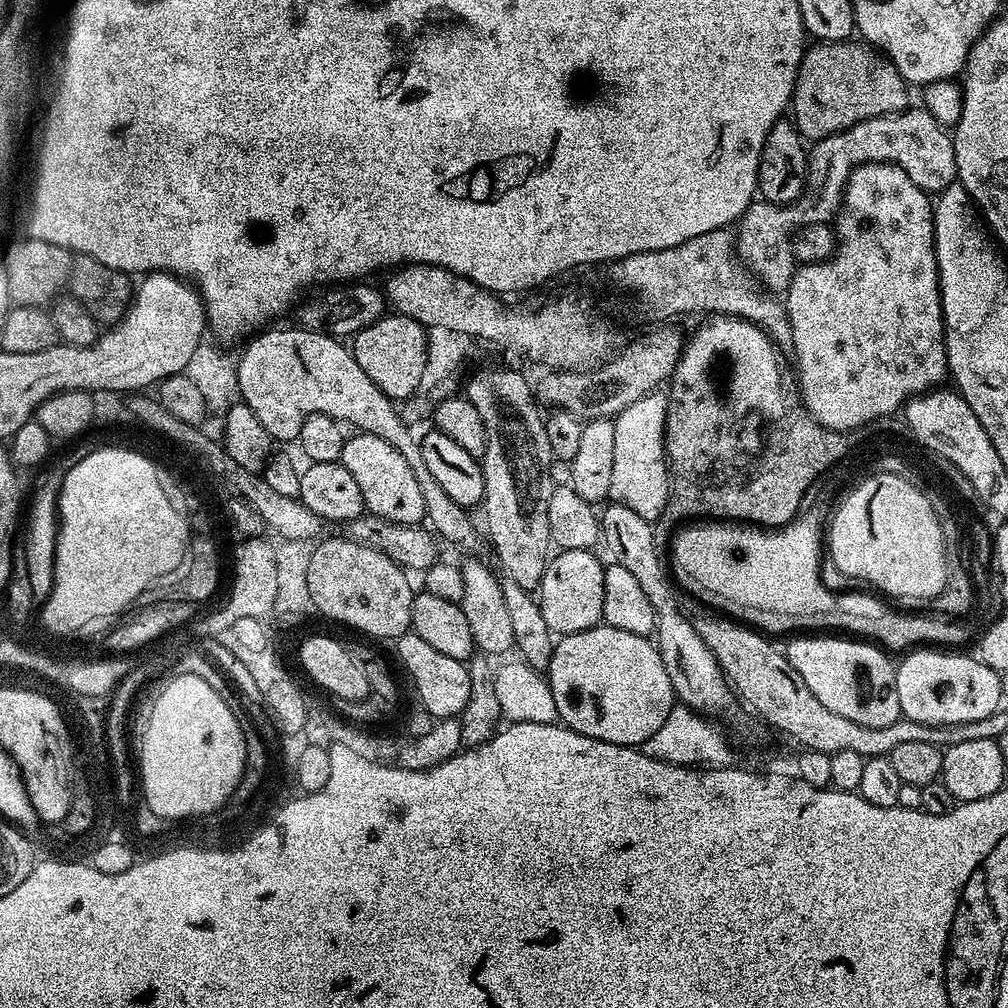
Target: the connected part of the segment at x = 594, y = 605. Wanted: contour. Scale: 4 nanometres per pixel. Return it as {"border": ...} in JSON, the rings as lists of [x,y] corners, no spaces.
{"border":[[[560,550],[549,559],[538,589],[538,603],[549,632],[581,632],[595,628],[603,621],[605,565],[600,564],[596,554],[592,550]]]}

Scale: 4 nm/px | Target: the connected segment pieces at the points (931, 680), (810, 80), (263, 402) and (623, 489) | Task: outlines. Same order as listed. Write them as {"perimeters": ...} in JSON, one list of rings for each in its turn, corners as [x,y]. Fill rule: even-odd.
{"perimeters":[[[[912,650],[903,657],[901,664],[895,665],[896,689],[898,690],[898,702],[900,710],[905,720],[922,722],[923,724],[961,724],[962,722],[978,722],[980,718],[986,718],[994,714],[1001,707],[1002,697],[1000,695],[1000,673],[994,671],[990,666],[986,666],[982,661],[977,660],[975,655],[959,656],[956,650]]],[[[849,38],[847,40],[833,40],[831,42],[816,42],[805,51],[802,62],[800,63],[800,73],[796,76],[796,89],[792,91],[792,102],[790,105],[791,115],[794,117],[794,123],[799,130],[801,137],[805,141],[815,142],[817,140],[825,140],[827,136],[834,135],[835,132],[846,130],[850,126],[854,126],[859,120],[869,120],[875,116],[889,116],[895,112],[903,112],[909,107],[908,92],[910,92],[909,85],[905,84],[902,74],[898,74],[898,70],[892,65],[887,56],[882,52],[876,51],[871,44],[867,42],[859,42],[855,44],[855,39]]],[[[299,326],[275,328],[255,335],[252,338],[254,340],[245,346],[244,353],[235,361],[240,387],[239,399],[248,404],[250,410],[254,410],[254,418],[258,418],[262,426],[266,426],[273,441],[295,441],[302,430],[302,422],[306,422],[310,414],[326,414],[345,425],[353,424],[356,427],[353,429],[361,433],[390,442],[390,446],[394,446],[394,450],[398,450],[398,454],[402,454],[402,458],[410,462],[410,470],[414,470],[414,478],[422,493],[425,517],[431,529],[442,540],[444,538],[468,552],[466,554],[481,555],[486,542],[480,538],[469,517],[469,511],[454,502],[435,481],[423,461],[417,437],[412,437],[411,430],[404,425],[404,420],[396,409],[399,407],[373,382],[366,370],[358,366],[351,347],[343,339],[324,330]]],[[[663,391],[648,392],[614,417],[614,479],[611,499],[630,506],[634,514],[642,514],[655,522],[662,514],[670,495],[670,473],[664,454],[664,423],[668,398]]]]}

